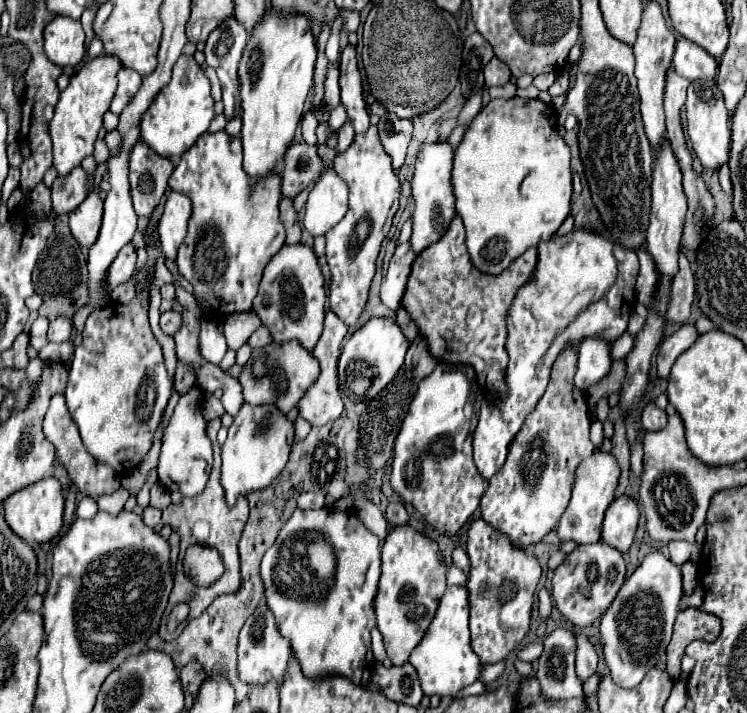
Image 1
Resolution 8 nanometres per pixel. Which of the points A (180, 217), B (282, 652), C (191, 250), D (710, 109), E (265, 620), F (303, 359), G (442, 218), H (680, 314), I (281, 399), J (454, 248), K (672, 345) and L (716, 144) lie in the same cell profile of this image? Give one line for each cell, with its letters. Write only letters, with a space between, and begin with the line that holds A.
A
B E
C
D L
F I
G
H
J
K

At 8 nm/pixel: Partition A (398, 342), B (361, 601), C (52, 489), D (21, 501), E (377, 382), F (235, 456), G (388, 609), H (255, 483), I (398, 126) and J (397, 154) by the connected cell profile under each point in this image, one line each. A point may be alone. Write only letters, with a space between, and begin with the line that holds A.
A E
B
C D
F H
G
I J

